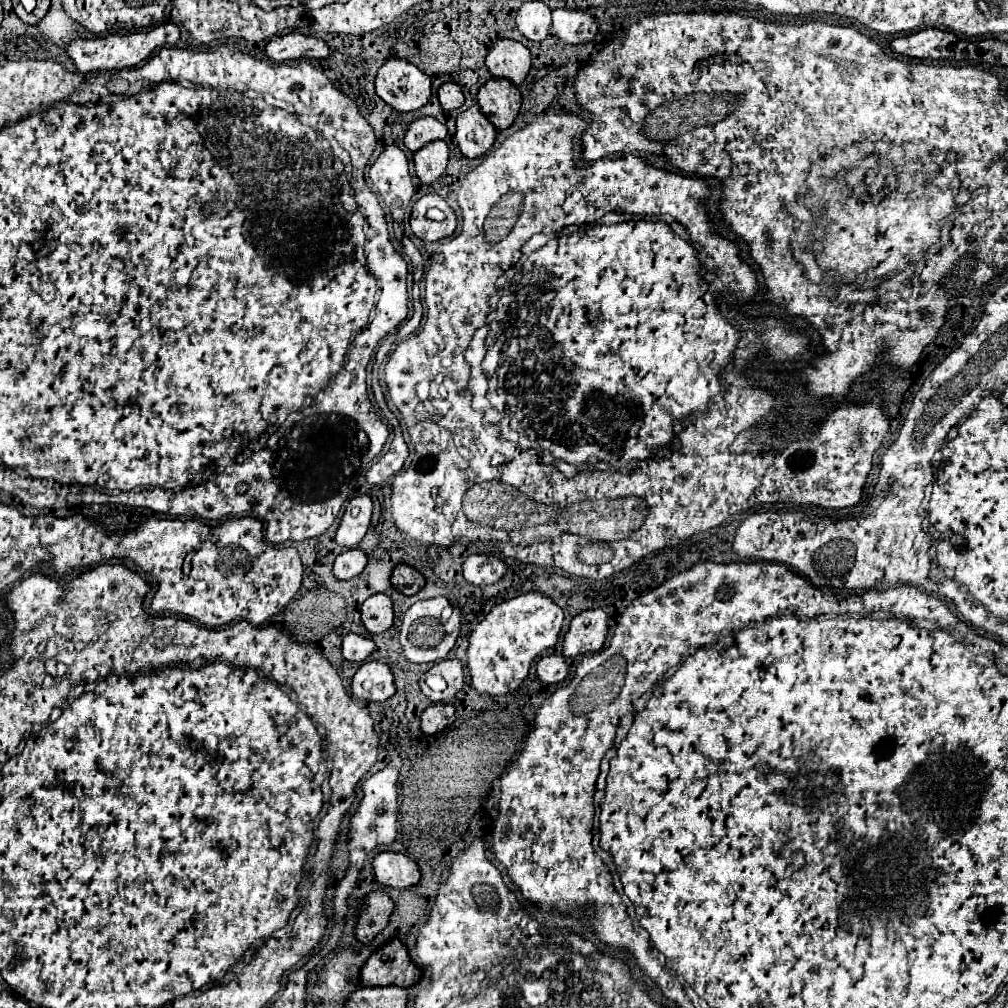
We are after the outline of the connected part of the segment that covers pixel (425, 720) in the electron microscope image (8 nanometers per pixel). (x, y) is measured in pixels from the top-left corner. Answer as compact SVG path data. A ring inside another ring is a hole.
M431 705L421 713L421 731L425 735L433 735L443 731L453 721L455 721L453 705Z

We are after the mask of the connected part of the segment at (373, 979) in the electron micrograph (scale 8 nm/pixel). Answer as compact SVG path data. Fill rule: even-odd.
M391 939L371 953L359 971L359 983L363 987L411 987L421 977L421 969L407 955L405 945L399 939Z

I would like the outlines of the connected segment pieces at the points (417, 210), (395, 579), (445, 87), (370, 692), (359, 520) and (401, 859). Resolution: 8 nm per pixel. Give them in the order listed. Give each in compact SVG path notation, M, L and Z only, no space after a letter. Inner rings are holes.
M429 193L429 195L423 195L415 205L413 205L413 211L411 211L411 221L409 221L413 233L423 239L423 241L439 241L443 237L449 237L453 235L455 227L457 227L457 217L453 213L453 209L445 203L445 199L441 199L439 195L435 193ZM431 207L437 207L439 211L445 213L445 221L438 222L425 217L427 209Z
M401 563L391 573L391 585L403 595L415 595L425 585L425 577L417 569Z
M443 83L437 93L439 93L439 103L445 111L451 111L463 105L463 91L457 83Z
M369 661L359 667L351 683L353 697L359 701L385 701L395 693L393 673L381 661Z
M359 495L353 497L341 517L341 523L335 533L335 543L351 549L357 547L357 543L365 537L369 521L371 521L371 497L369 495Z
M385 851L373 859L375 879L385 887L411 887L419 881L421 873L415 861L401 853Z

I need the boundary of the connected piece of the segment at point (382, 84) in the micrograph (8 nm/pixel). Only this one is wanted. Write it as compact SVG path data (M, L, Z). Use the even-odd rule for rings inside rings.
M389 59L375 79L377 95L397 111L415 111L431 97L431 81L405 59Z

